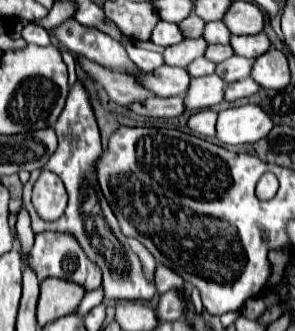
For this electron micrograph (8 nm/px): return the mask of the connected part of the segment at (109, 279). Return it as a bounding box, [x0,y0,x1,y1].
[24,80,156,300]

